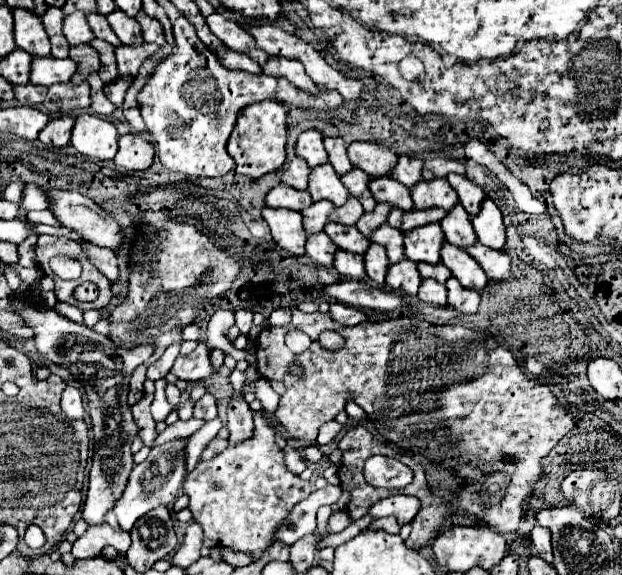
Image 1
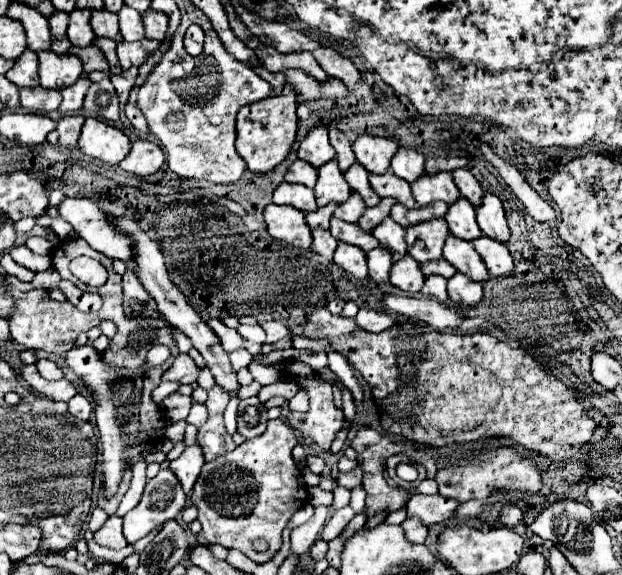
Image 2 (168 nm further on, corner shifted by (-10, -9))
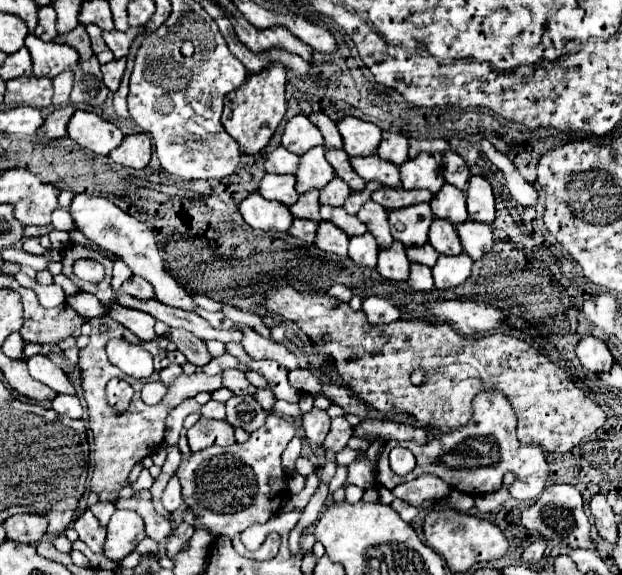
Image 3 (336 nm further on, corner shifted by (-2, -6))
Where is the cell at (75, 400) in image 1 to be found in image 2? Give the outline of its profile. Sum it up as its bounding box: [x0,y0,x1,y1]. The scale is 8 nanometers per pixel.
[68,395,92,421]

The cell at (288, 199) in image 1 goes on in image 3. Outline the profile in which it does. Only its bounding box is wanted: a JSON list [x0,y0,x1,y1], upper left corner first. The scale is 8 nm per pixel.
[260,174,298,206]

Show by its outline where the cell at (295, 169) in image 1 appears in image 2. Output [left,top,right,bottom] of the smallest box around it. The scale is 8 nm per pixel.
[284,159,316,189]

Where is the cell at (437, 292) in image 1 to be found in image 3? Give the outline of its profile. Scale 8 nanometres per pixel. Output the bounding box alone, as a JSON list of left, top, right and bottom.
[408,264,434,292]

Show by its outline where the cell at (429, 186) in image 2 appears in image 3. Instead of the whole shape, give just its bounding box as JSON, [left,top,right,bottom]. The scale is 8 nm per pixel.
[400,154,446,194]

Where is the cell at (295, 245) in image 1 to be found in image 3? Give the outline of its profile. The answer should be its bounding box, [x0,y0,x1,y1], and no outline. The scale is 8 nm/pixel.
[240,192,294,232]

